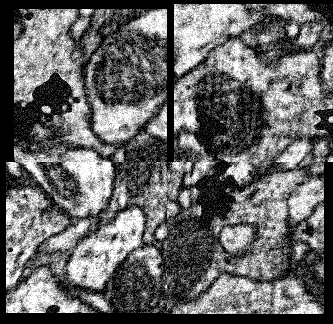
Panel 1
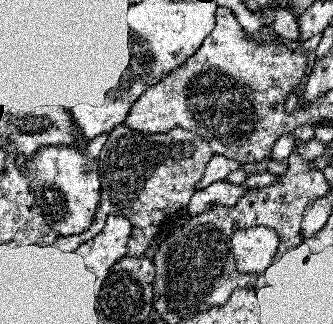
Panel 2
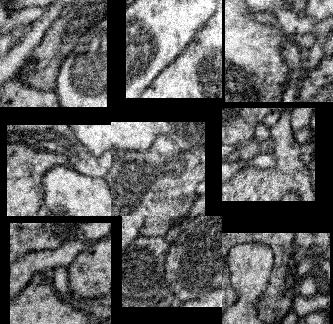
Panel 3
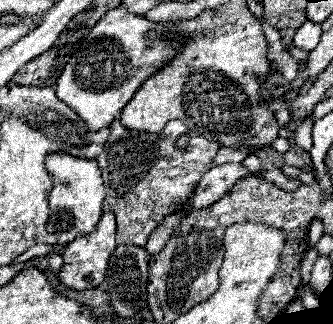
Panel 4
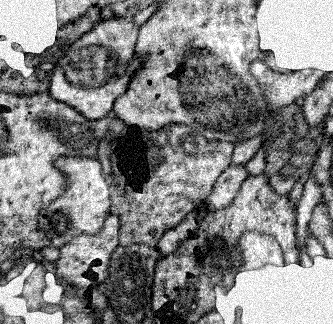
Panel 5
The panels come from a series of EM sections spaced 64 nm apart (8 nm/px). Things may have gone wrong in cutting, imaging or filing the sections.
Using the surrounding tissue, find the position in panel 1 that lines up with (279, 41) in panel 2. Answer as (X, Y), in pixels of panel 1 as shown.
(284, 43)

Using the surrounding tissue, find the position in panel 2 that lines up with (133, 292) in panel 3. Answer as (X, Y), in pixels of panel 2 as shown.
(118, 315)

